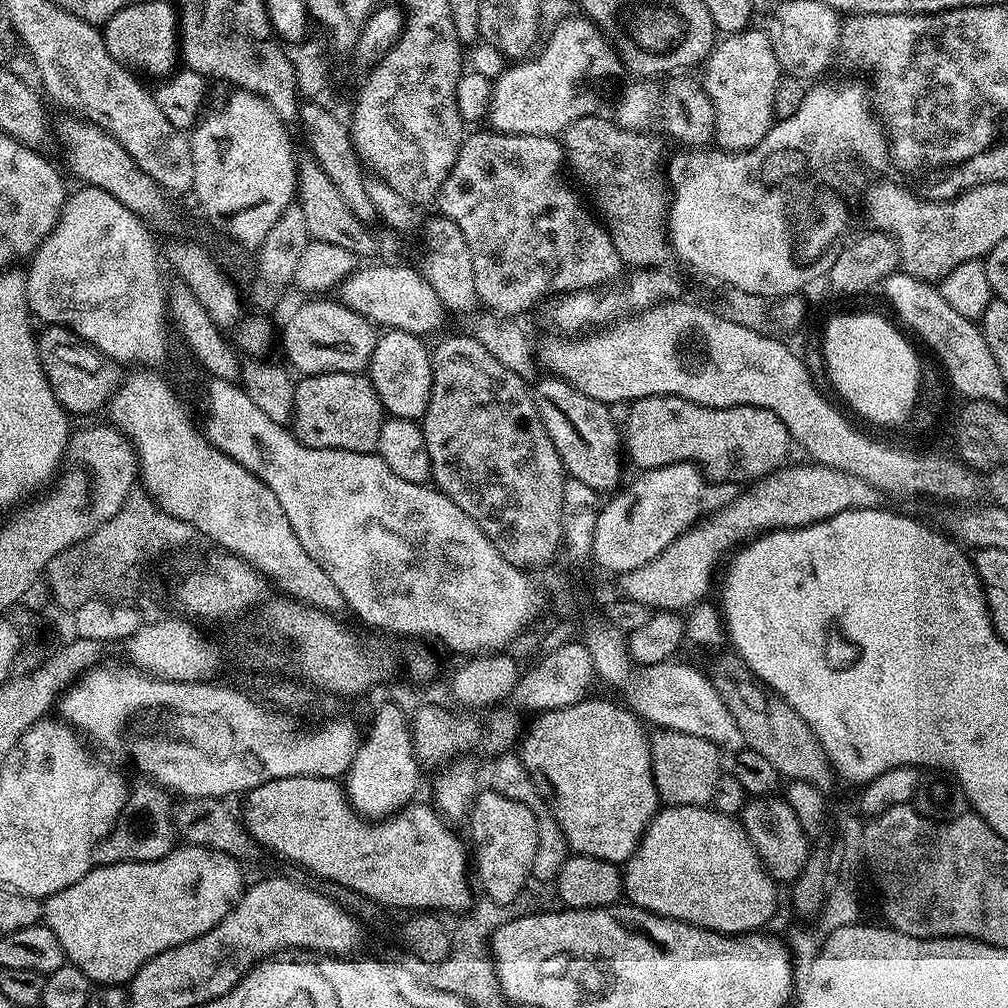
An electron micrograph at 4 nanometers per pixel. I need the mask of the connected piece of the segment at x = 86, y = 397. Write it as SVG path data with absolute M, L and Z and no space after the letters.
M48 326L37 335L36 349L40 355L40 365L44 376L54 390L54 398L63 406L65 412L88 416L105 407L112 395L120 387L121 365L111 360L93 344L87 344L81 336L75 336L68 328Z

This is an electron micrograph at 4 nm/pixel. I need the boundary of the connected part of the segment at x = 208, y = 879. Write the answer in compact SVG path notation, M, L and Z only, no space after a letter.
M189 844L187 846L177 846L173 848L170 854L150 862L122 862L121 864L93 866L86 875L78 878L78 882L74 882L74 886L66 886L66 890L58 890L58 894L49 896L43 901L42 920L50 930L54 930L54 934L58 934L58 942L62 942L65 957L75 968L80 968L85 972L89 980L100 986L124 986L131 982L134 974L138 974L138 970L150 958L170 950L174 946L182 946L186 942L206 934L214 926L218 926L218 922L222 922L222 918L226 918L229 910L240 901L240 895L244 892L245 887L246 881L241 872L241 861L222 854L218 850L200 848L196 844Z

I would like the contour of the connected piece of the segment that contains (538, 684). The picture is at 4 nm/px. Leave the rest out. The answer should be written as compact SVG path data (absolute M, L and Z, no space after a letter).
M569 642L557 648L550 648L543 655L544 657L529 672L528 669L521 671L520 681L516 683L516 690L510 697L513 709L525 708L526 711L532 712L531 714L549 712L562 706L574 706L579 700L583 700L589 695L588 687L591 686L592 680L594 681L594 673L590 662L590 650L586 650L583 642Z

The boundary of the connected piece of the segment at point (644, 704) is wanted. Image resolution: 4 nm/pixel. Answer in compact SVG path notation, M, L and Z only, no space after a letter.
M680 658L641 667L633 675L627 689L627 707L641 721L649 725L656 724L652 726L657 729L669 728L675 732L690 734L694 738L706 738L706 742L716 745L725 753L735 754L745 747L744 735L742 730L738 730L734 714L730 714L726 702L722 702L711 679L705 673L704 676L694 665L683 664Z

